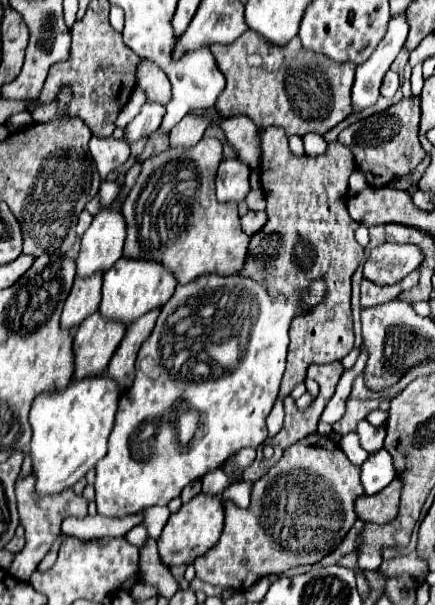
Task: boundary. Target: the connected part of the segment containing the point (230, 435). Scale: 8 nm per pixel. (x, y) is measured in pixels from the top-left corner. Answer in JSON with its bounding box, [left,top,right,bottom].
[96,273,324,517]

